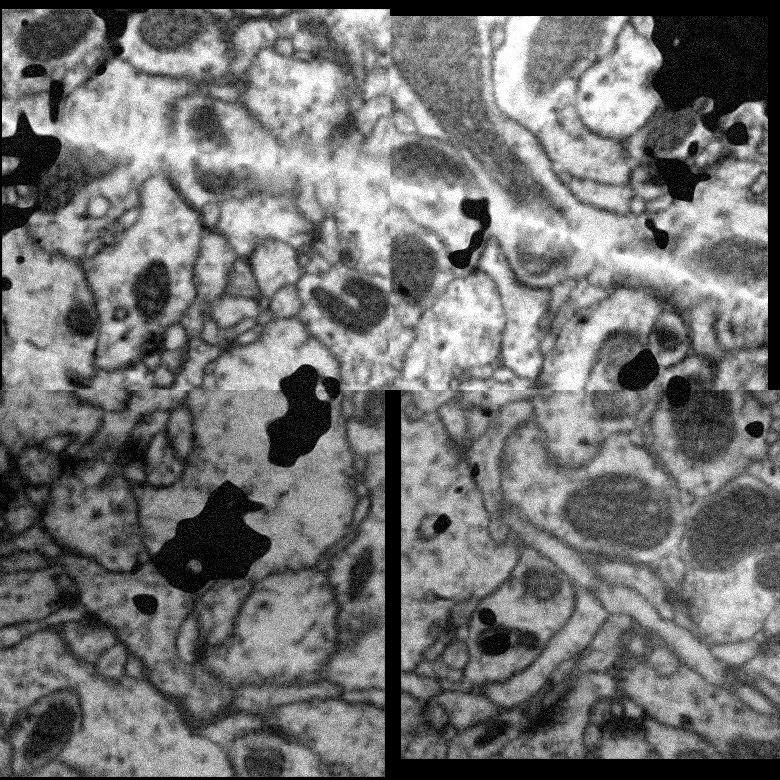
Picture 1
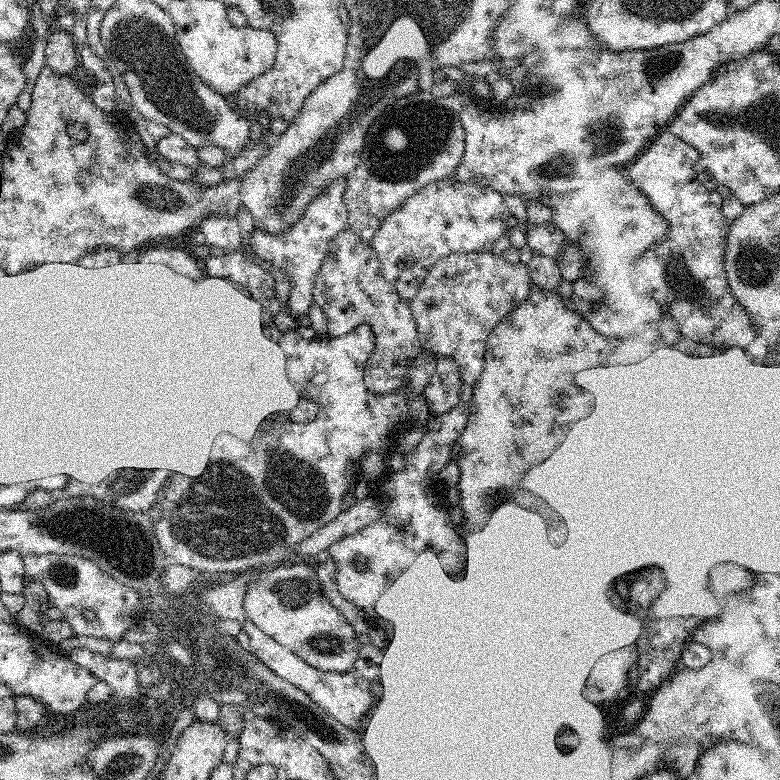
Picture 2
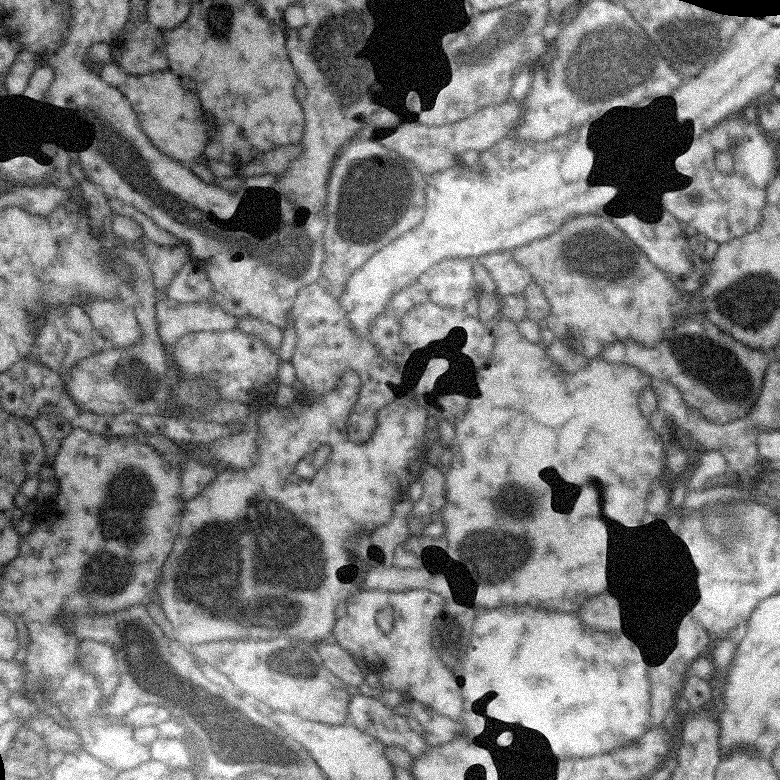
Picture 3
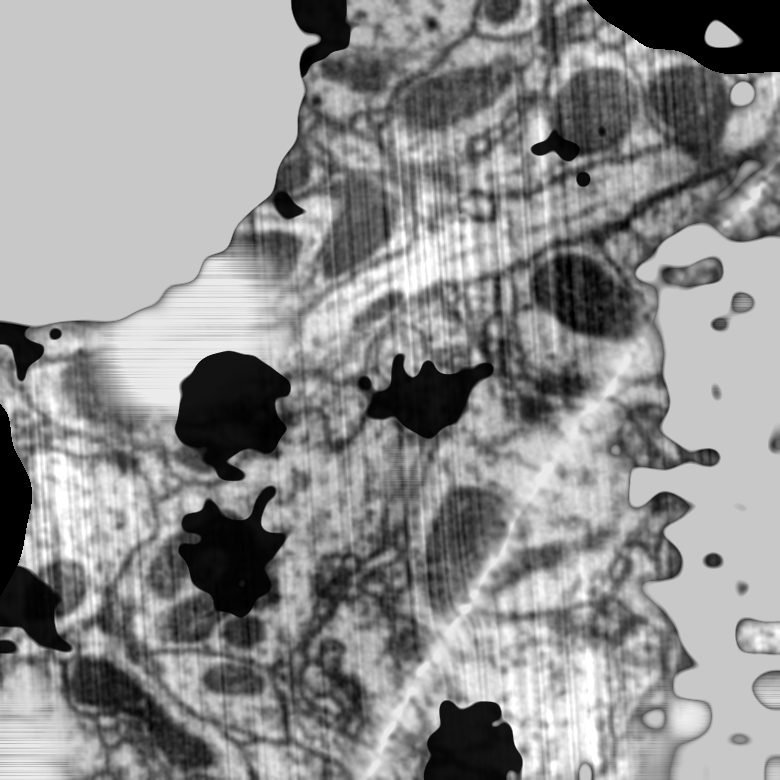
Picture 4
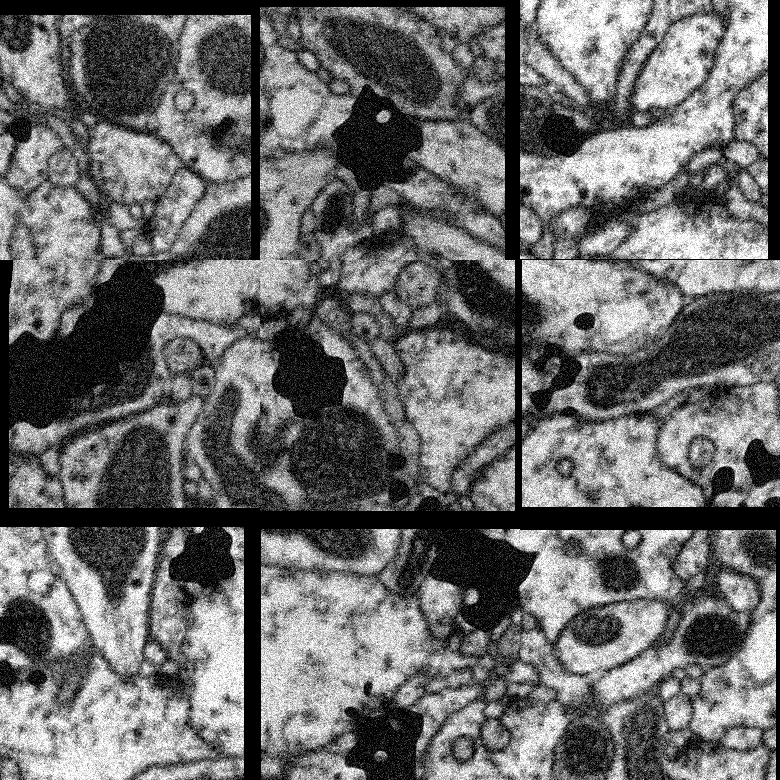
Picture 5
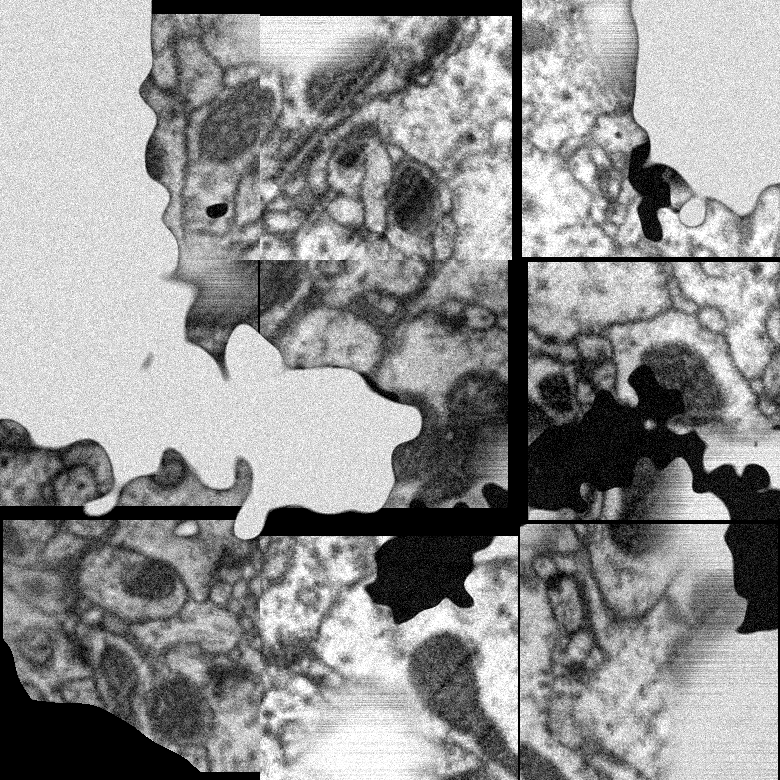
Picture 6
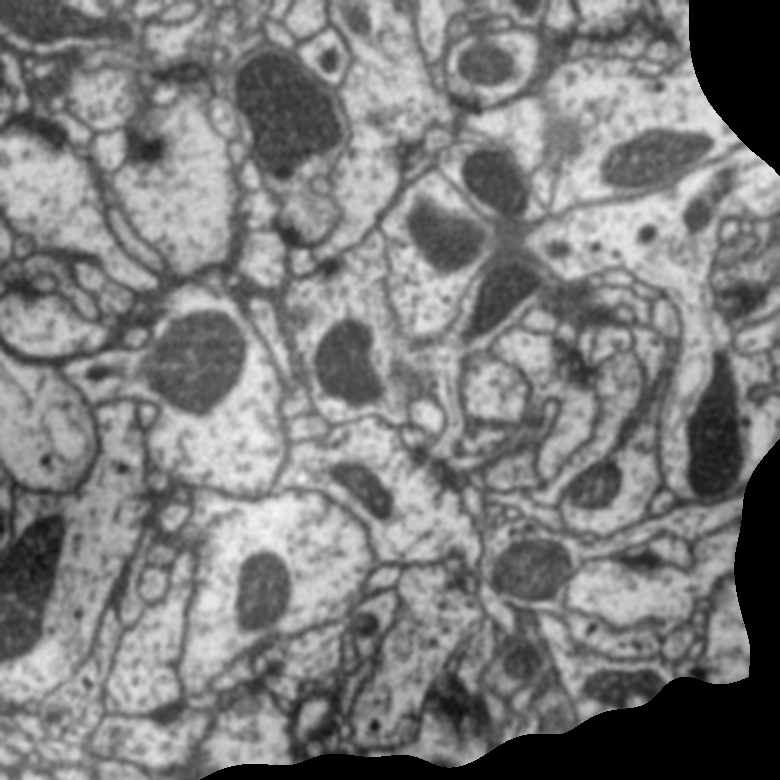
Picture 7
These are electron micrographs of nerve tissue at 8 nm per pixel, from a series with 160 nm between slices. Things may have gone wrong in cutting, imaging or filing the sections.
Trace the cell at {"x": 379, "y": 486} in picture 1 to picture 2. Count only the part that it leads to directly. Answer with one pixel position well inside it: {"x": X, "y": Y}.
{"x": 415, "y": 543}

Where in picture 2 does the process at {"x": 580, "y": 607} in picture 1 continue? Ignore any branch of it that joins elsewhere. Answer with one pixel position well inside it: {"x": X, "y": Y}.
{"x": 347, "y": 696}

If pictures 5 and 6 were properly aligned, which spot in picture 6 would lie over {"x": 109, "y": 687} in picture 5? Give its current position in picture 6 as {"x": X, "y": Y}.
{"x": 633, "y": 678}

